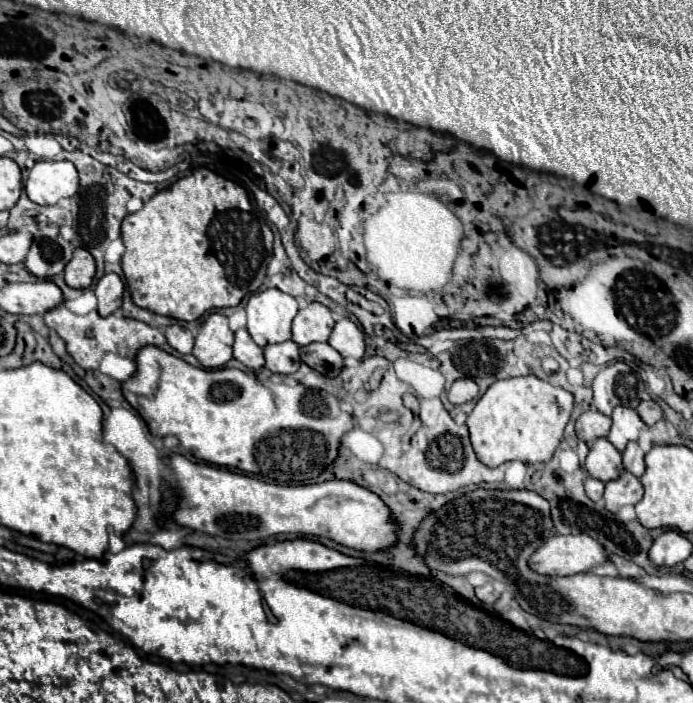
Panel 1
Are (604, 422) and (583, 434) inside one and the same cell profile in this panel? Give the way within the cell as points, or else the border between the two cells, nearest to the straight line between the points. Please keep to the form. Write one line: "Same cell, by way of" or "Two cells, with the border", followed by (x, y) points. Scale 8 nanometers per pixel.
Same cell, by way of (588, 421)

